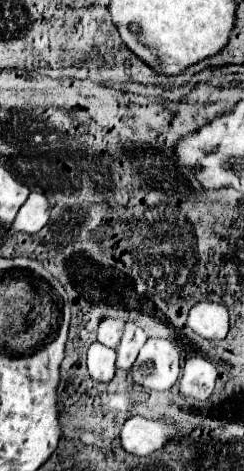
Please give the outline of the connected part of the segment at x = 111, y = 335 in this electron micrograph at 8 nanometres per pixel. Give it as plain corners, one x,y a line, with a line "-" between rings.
105,319
101,321
99,325
99,331
97,331
97,341
115,349
119,345
119,339
123,335
123,321
119,319

